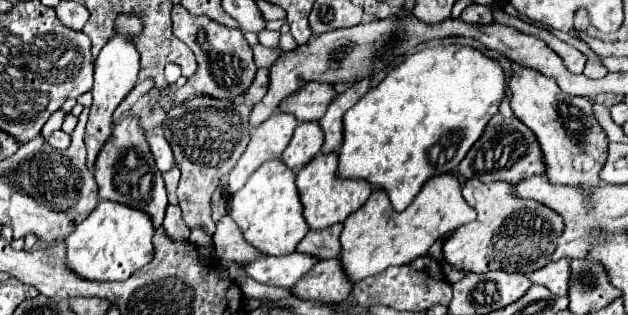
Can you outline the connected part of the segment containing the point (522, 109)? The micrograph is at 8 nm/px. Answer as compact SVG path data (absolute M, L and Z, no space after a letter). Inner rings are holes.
M514 64L514 76L510 78L508 88L512 92L510 106L514 114L536 134L536 140L540 142L546 164L544 176L548 182L582 188L600 184L600 170L608 158L608 140L592 112L594 102L568 96L558 88L556 80L518 64Z

